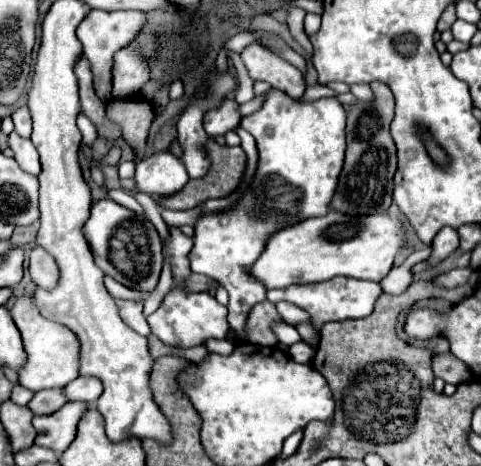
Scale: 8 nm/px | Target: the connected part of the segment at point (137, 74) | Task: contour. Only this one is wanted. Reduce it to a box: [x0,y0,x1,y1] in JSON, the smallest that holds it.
[113,45,149,99]

